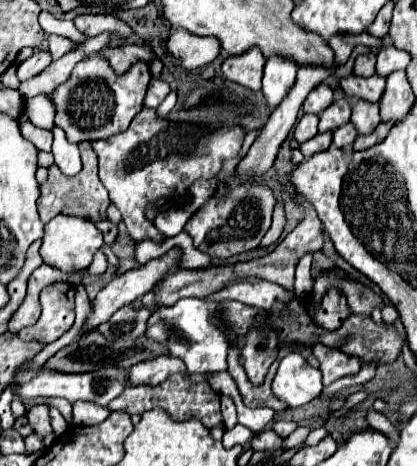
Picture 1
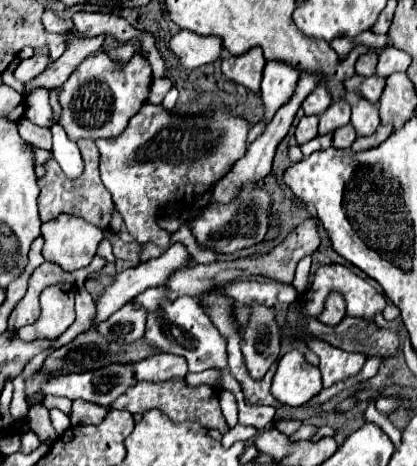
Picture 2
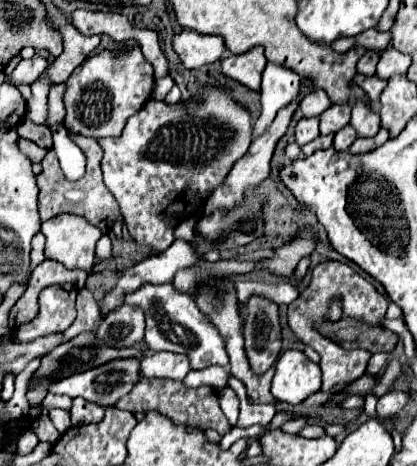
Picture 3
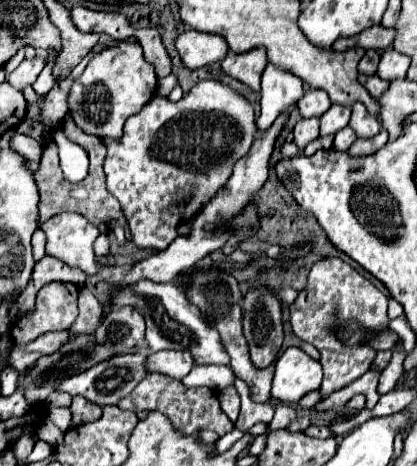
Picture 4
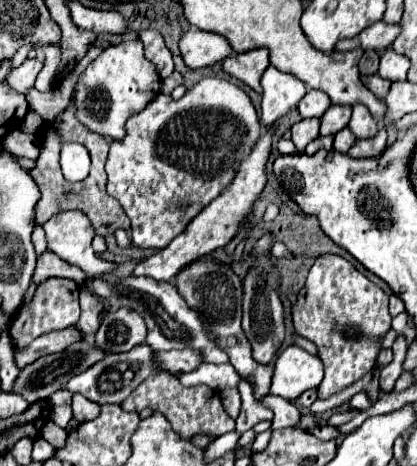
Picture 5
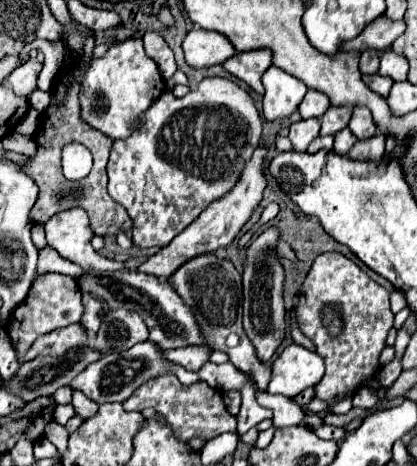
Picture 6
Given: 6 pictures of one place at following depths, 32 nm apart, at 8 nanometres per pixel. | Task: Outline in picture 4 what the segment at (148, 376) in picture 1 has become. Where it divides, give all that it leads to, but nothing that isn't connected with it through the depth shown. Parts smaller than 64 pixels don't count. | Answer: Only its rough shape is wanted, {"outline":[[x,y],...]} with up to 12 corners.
{"outline":[[164,350],[148,358],[148,374],[182,380],[192,370],[190,352]]}

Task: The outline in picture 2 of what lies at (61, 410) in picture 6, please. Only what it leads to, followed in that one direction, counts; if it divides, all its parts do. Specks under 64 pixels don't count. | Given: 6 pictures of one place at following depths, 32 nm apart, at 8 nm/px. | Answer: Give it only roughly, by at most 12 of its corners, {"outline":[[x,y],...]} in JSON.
{"outline":[[50,410],[52,426],[62,434],[70,426],[70,418],[60,410]]}

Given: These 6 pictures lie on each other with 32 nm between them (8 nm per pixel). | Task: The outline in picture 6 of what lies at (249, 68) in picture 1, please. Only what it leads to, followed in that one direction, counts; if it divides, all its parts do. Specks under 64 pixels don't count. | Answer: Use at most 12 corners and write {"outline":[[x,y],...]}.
{"outline":[[268,48],[236,52],[222,66],[262,96]]}

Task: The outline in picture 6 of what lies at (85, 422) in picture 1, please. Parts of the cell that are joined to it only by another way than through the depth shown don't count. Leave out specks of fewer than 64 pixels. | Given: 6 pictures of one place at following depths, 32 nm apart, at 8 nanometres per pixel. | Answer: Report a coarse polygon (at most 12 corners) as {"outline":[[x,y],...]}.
{"outline":[[72,391],[76,416],[88,420],[98,412],[98,404]]}

